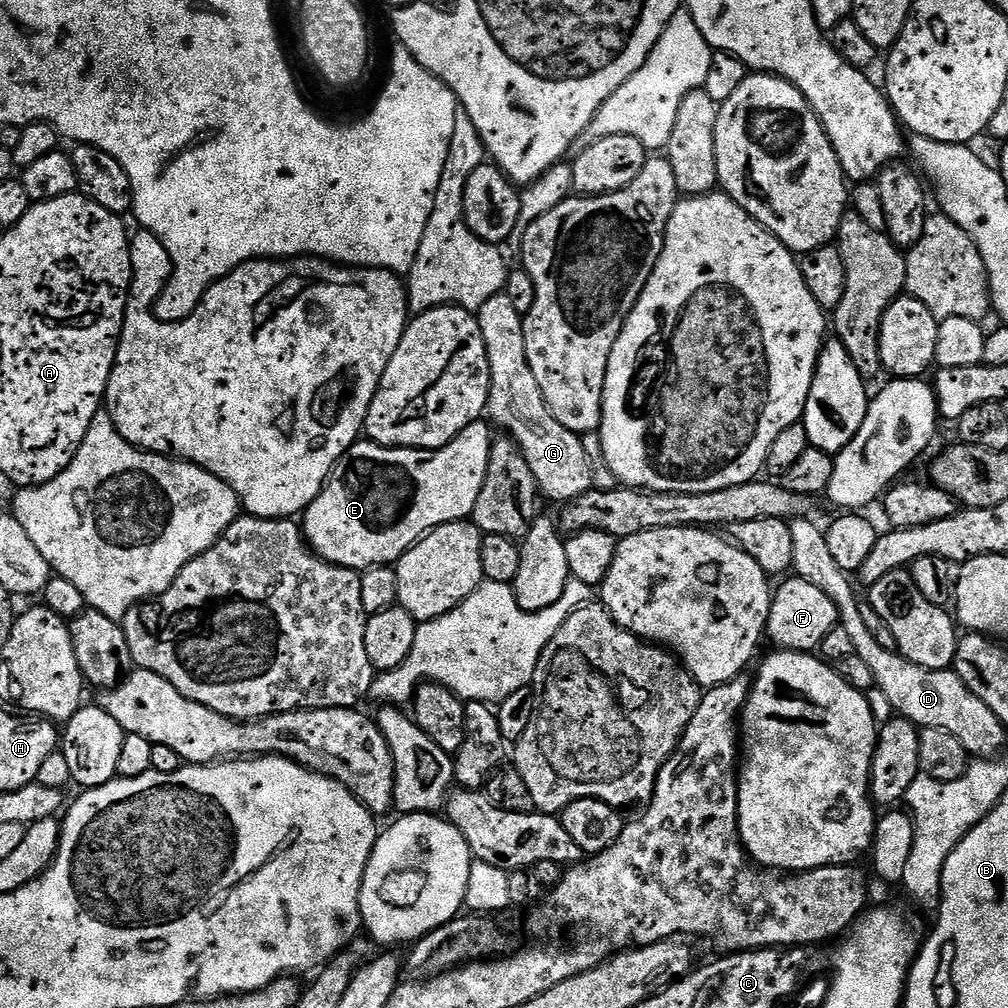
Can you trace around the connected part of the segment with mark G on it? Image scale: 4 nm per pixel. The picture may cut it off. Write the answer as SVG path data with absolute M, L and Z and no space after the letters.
M501 294L490 298L478 313L482 338L486 342L486 354L490 362L490 394L488 395L487 415L492 415L491 423L503 430L522 450L526 462L530 462L530 474L536 479L536 486L541 497L548 500L567 502L582 494L593 491L592 462L583 448L582 439L577 433L566 430L554 414L546 406L546 398L542 398L542 390L538 390L538 381L534 379L534 370L530 370L530 362L526 362L526 338L524 337L524 316L514 310L510 298Z

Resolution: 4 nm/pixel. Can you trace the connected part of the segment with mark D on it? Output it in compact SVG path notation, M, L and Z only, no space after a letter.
M805 518L789 523L790 538L794 538L794 562L792 563L795 575L801 580L810 582L810 586L818 586L830 602L838 610L840 619L839 627L846 630L846 635L854 641L855 656L866 662L870 674L874 674L874 685L890 698L890 709L897 717L903 718L915 724L917 729L937 728L947 730L954 734L962 746L966 746L969 757L995 758L1005 751L1004 732L1006 725L1000 721L998 714L978 698L958 678L954 670L943 668L942 670L930 670L910 662L899 652L886 650L886 646L878 643L878 638L870 634L866 622L862 618L860 609L861 601L856 600L856 588L853 577L834 562L830 554L830 545L824 537L825 529L815 524L815 519Z

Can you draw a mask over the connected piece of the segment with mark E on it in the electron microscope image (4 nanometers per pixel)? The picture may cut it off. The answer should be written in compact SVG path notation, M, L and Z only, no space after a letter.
M483 419L475 420L473 424L466 426L466 430L459 432L450 443L441 448L387 448L371 442L353 444L346 455L333 468L331 476L325 480L324 488L318 494L318 498L314 498L312 505L305 508L302 513L304 539L307 540L309 548L327 564L337 564L343 568L363 570L372 568L376 564L392 566L400 559L403 552L410 550L433 528L449 524L455 520L468 520L474 510L474 502L478 502L478 490L482 490L482 482L486 480L486 462L490 462L490 446L494 439L493 429L487 423L484 425L484 423Z

